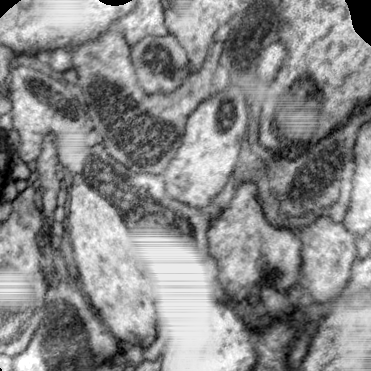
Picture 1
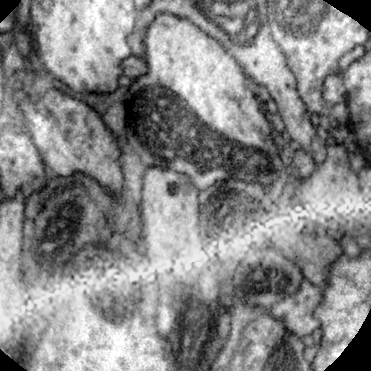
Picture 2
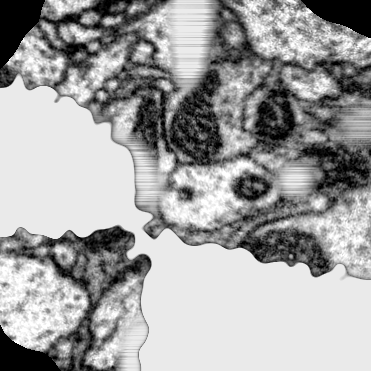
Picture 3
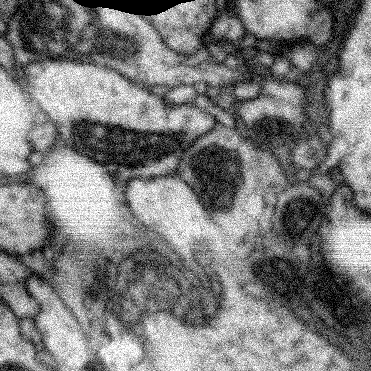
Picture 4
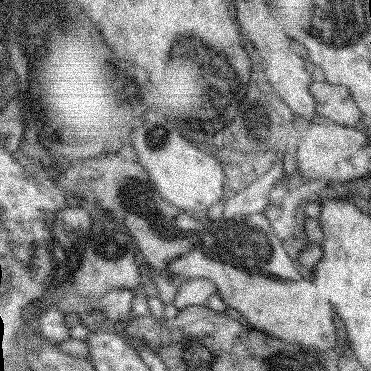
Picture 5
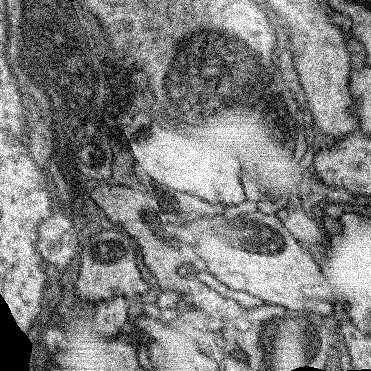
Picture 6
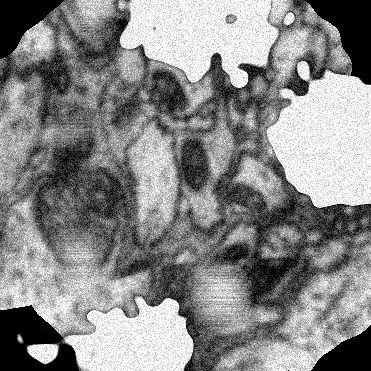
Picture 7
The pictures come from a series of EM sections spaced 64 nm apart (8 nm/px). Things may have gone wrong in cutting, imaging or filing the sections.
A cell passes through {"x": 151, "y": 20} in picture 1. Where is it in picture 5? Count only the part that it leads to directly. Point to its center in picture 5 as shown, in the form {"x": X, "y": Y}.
{"x": 10, "y": 129}

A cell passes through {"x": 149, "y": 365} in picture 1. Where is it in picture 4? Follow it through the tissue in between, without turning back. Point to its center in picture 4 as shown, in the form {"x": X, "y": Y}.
{"x": 0, "y": 48}

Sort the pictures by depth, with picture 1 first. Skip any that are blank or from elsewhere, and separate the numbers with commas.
1, 2, 3, 4, 5, 6, 7

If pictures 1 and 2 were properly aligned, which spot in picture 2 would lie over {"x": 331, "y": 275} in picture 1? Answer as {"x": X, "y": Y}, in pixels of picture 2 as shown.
{"x": 16, "y": 157}

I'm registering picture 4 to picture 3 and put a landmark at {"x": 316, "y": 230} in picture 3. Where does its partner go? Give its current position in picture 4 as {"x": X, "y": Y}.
{"x": 235, "y": 305}

